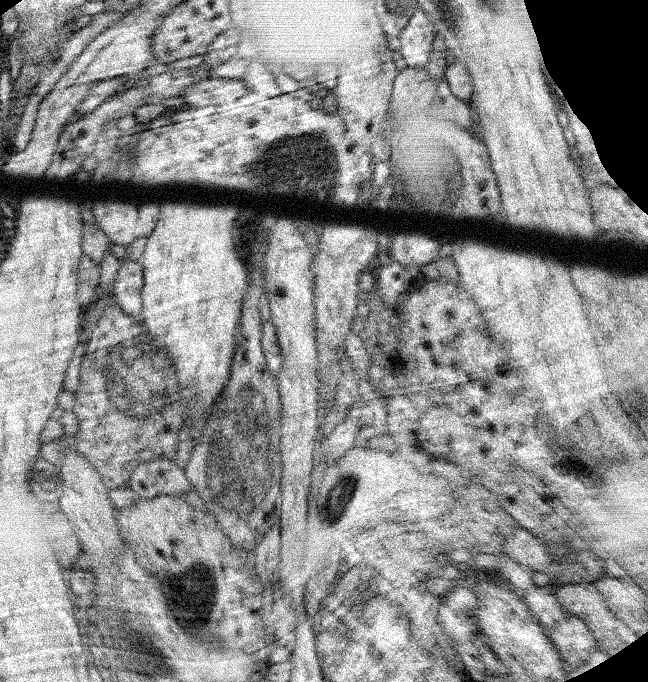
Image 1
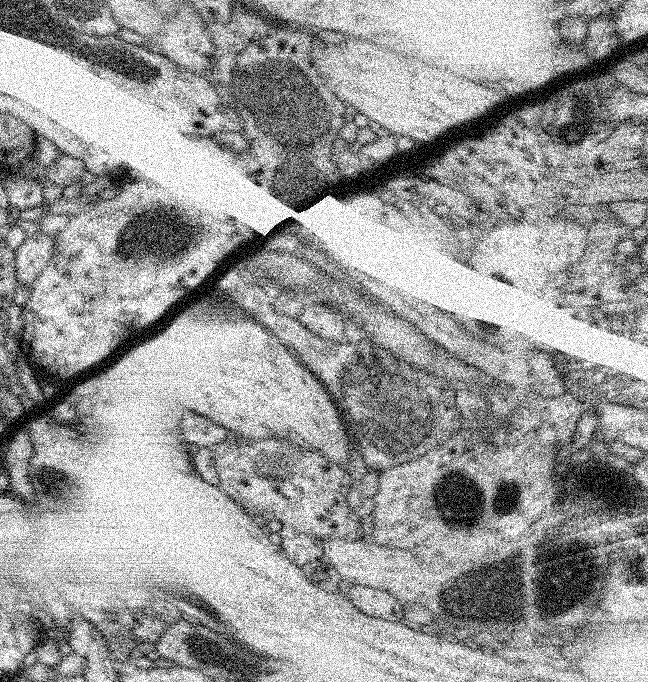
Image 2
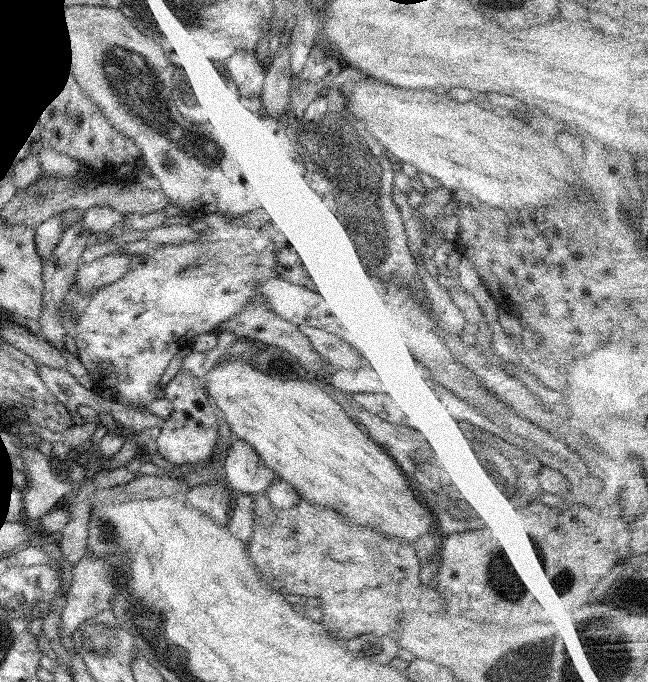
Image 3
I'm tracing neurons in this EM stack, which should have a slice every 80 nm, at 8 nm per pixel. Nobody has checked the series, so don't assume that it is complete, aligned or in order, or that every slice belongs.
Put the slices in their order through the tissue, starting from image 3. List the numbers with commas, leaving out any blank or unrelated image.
3, 2, 1

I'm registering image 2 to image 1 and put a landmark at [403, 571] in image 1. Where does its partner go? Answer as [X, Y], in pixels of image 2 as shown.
[623, 290]

